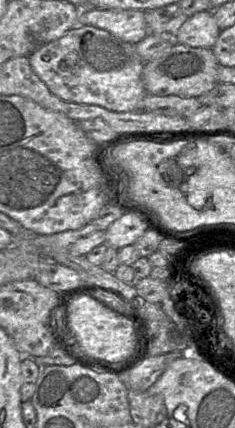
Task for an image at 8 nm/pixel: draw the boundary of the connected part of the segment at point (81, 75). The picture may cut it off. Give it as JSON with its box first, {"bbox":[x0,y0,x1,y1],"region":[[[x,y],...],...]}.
{"bbox":[28,25,147,112],"region":[[[77,25],[59,39],[37,48],[28,57],[36,75],[52,94],[62,100],[128,112],[140,110],[140,101],[147,95],[142,79],[145,62],[135,45],[104,29]]]}

